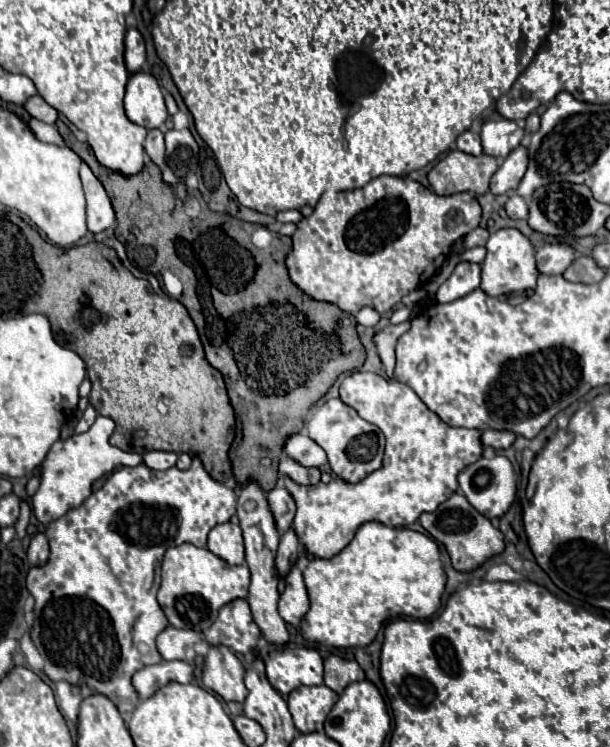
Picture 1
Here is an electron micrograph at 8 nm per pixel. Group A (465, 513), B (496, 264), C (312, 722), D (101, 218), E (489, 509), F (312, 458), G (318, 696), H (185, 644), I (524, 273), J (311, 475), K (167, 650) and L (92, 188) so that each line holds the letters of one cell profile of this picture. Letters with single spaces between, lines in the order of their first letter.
A
B I
C G
D L
E
F
H K
J

